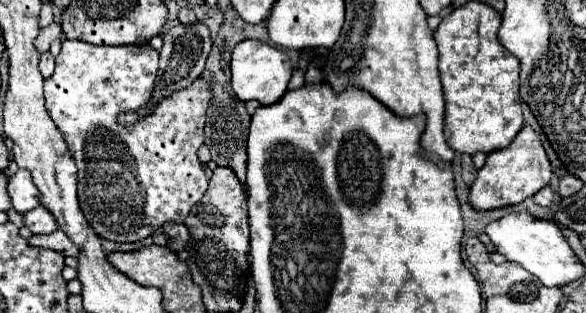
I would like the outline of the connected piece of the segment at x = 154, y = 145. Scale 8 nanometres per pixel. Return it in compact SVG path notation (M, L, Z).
M63 40L63 48L55 62L57 68L53 76L45 80L47 110L63 132L79 168L79 204L91 228L101 238L113 242L139 242L165 222L183 222L207 190L207 176L197 158L197 150L205 138L205 108L211 98L209 84L197 78L193 86L155 104L155 110L143 120L131 128L123 128L115 122L119 112L137 112L151 102L159 64L157 50L151 46L93 46L79 40Z

